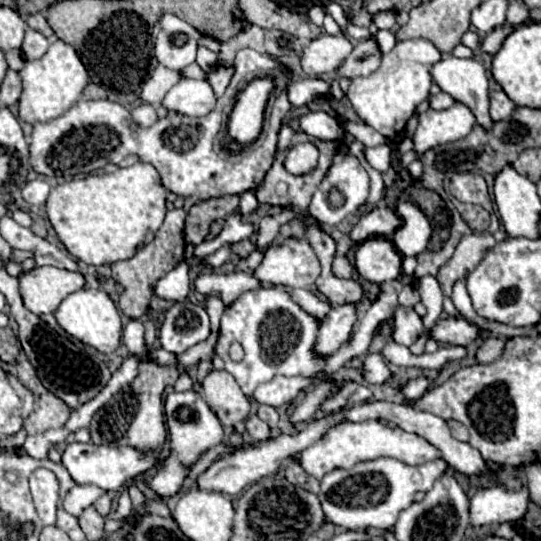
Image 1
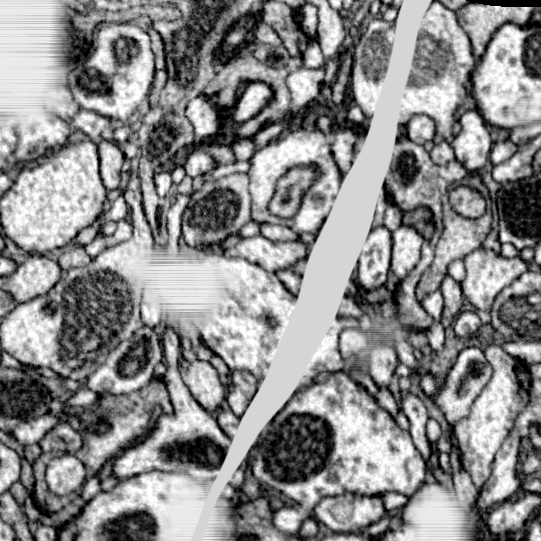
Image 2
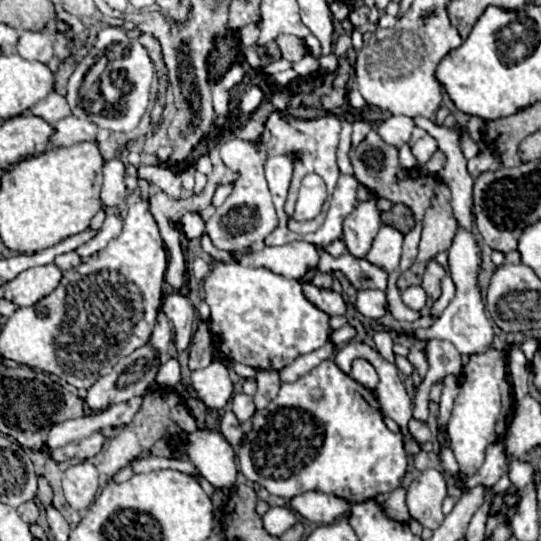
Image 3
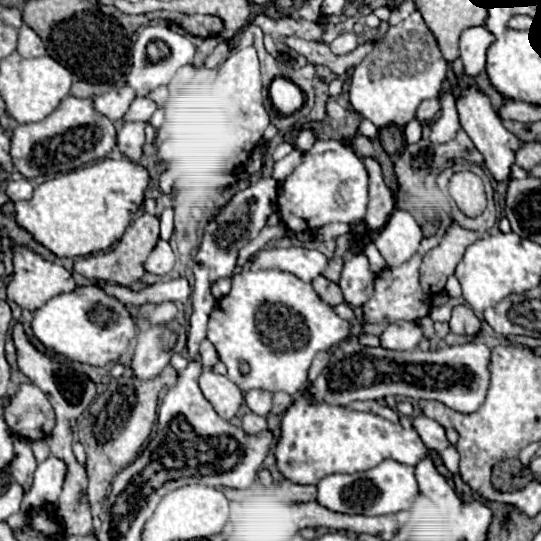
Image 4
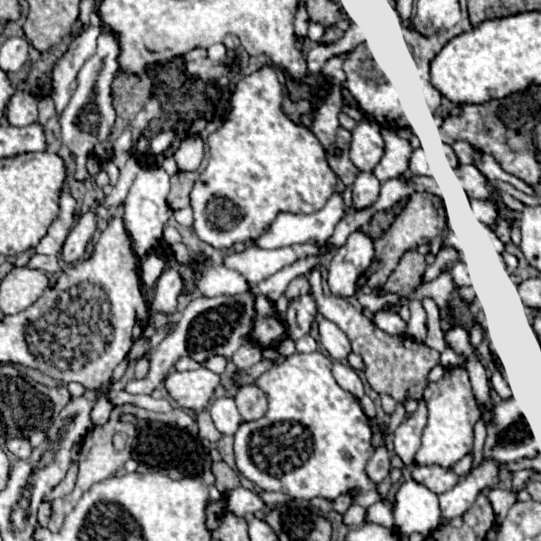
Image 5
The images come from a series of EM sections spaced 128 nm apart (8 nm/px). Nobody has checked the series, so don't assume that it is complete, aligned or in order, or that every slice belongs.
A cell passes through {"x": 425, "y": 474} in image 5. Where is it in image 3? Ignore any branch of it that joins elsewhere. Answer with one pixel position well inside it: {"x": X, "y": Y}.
{"x": 425, "y": 496}

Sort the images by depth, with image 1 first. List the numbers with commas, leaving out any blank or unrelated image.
1, 4, 2, 3, 5

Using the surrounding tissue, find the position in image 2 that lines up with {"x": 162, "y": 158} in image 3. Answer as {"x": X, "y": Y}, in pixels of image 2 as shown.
{"x": 148, "y": 151}

